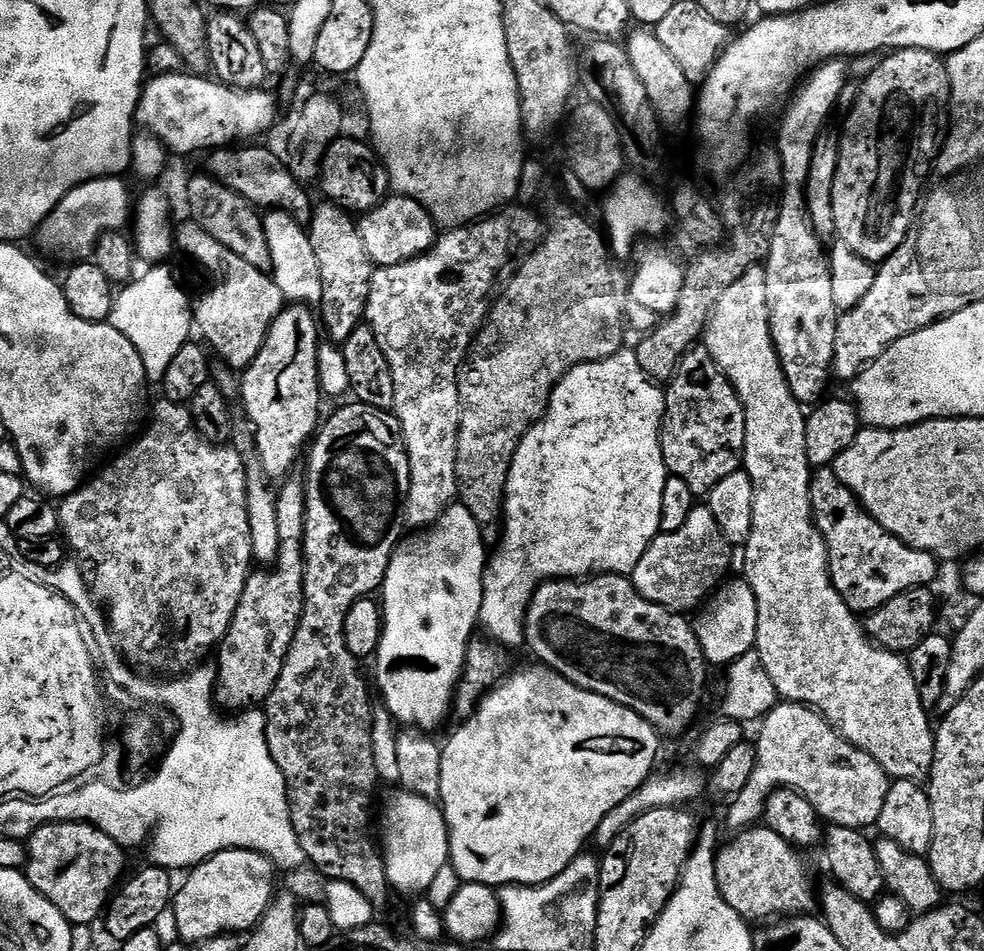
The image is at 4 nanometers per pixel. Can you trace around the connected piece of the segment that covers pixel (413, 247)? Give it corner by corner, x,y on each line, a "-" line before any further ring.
389,195
381,204
359,217
358,227
362,234
362,246
366,246
366,254
373,265
385,268
398,266
415,256
428,252
435,244
438,225
432,215
414,202
409,196

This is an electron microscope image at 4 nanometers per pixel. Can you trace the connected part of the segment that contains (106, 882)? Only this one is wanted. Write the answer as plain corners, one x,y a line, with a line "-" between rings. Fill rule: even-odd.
61,820
55,824
42,824
31,836
27,837
28,863
26,875
29,882
43,894
54,906
58,906
61,914
68,919
68,923
95,925
101,919
114,889
121,883
120,875
124,872
125,849
121,848
110,834
98,830
92,824
85,824
79,820

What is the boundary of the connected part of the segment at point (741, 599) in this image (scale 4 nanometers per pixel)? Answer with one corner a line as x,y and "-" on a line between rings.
737,578
721,583
710,599
695,613
696,637
702,646
702,654
709,665
729,666
756,647
758,634
758,602
747,580

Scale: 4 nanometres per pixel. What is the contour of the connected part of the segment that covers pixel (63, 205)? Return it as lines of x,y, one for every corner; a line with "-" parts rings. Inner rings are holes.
105,176
99,180
87,180
84,184
77,184
69,190
54,206
54,210
40,223
38,237
40,236
40,248
44,252
53,252
56,256
76,256
72,258
84,258
93,251
96,243
106,232
115,232
123,229
124,223
129,223
134,212
134,196
128,193
128,188
123,184
123,179
114,176

